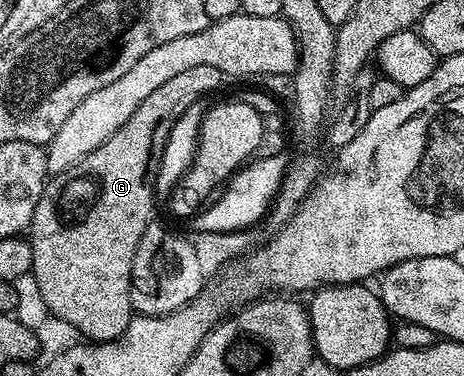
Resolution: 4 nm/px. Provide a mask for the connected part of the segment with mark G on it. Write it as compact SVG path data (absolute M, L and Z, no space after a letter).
M206 64L190 68L179 76L173 76L171 80L166 80L166 84L161 84L155 92L150 92L149 98L135 110L134 116L130 116L130 120L126 120L126 124L122 124L122 128L118 128L118 132L114 132L114 136L110 136L110 140L106 140L106 144L102 144L102 148L94 148L94 152L90 152L90 156L86 156L78 164L66 168L66 172L53 174L45 181L44 191L34 208L34 216L30 227L30 241L32 244L31 273L34 276L34 280L38 280L38 288L42 292L42 297L46 299L46 308L49 315L53 319L61 318L66 325L73 326L76 330L81 330L88 337L85 339L91 340L96 344L115 342L117 338L122 336L122 332L126 332L130 320L134 317L132 301L130 300L134 256L138 252L138 240L142 240L142 232L146 232L146 228L153 221L152 200L154 201L154 186L150 181L150 170L148 174L148 161L152 158L152 145L156 145L156 148L163 148L167 143L168 134L175 121L186 112L186 108L190 108L195 102L204 102L207 99L207 94L214 93L223 82L226 82L226 75L218 68L213 68Z

